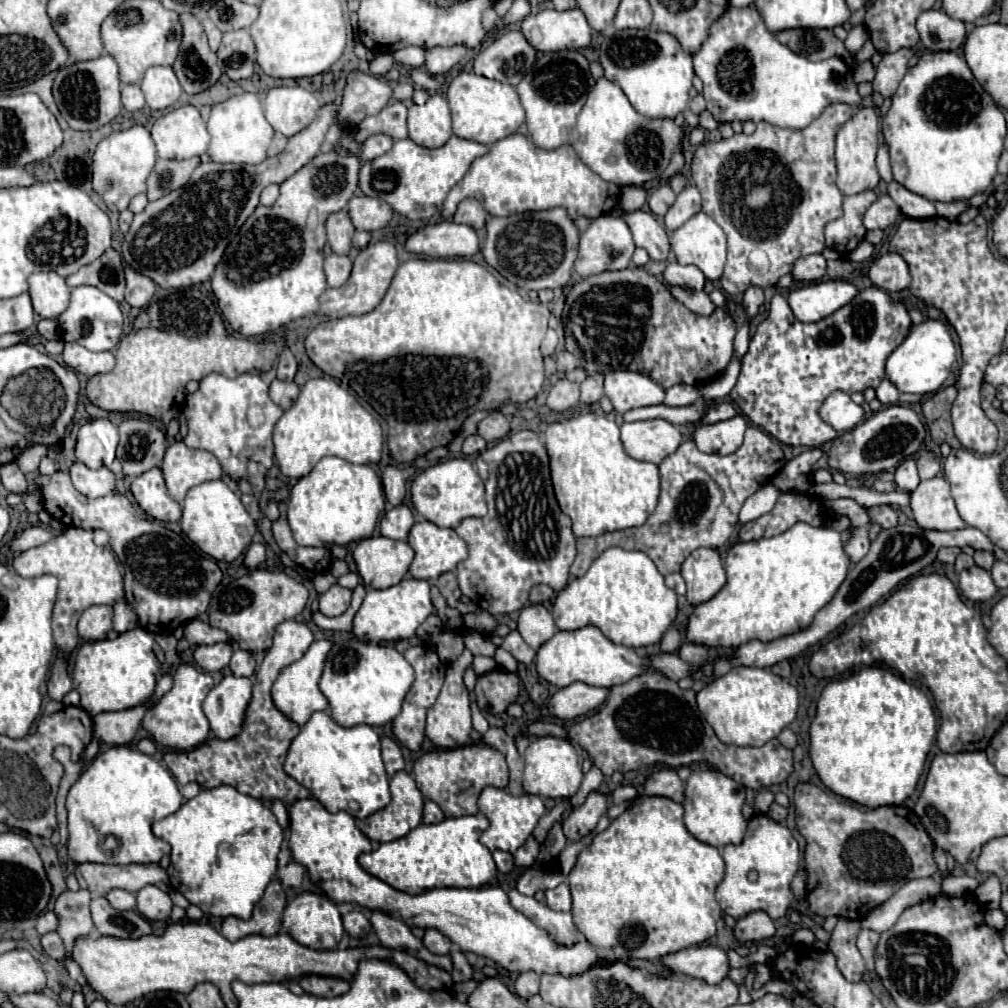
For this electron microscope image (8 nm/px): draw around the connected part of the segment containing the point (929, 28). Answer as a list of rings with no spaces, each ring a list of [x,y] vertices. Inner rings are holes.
[[[927,10],[917,18],[917,32],[921,36],[923,46],[929,52],[953,52],[965,42],[965,24],[961,20],[949,18],[943,10]]]

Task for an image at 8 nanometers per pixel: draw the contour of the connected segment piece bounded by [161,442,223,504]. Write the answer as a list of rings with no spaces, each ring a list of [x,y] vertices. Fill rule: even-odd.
[[[175,442],[167,448],[161,470],[169,496],[179,504],[189,488],[209,480],[219,480],[223,474],[219,460],[211,452],[189,448],[183,442]]]

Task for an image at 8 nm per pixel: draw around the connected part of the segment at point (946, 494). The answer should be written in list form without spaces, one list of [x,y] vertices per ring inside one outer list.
[[[943,476],[919,482],[911,492],[911,510],[915,522],[925,530],[959,530],[965,526]]]

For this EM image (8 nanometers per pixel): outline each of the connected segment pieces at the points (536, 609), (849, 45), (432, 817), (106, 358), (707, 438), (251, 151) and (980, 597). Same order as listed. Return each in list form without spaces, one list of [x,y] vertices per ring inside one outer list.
[[[529,604],[519,614],[517,630],[523,636],[523,640],[537,650],[543,642],[547,642],[557,632],[557,626],[545,606]]]
[[[855,26],[855,28],[849,30],[849,36],[847,36],[847,40],[845,40],[845,48],[847,48],[851,54],[855,54],[867,40],[869,40],[869,36],[867,36],[865,28],[863,28],[863,26]]]
[[[427,800],[425,802],[425,810],[423,810],[423,822],[425,824],[433,824],[433,822],[441,822],[441,820],[445,820],[441,808],[435,802]]]
[[[67,342],[63,348],[63,360],[75,372],[85,376],[95,376],[103,372],[111,372],[115,366],[115,356],[111,352],[91,352],[81,344]]]
[[[735,416],[711,426],[697,426],[693,440],[705,454],[733,454],[743,444],[747,422],[743,416]]]
[[[237,94],[225,102],[219,102],[211,108],[211,116],[205,122],[205,128],[211,134],[209,156],[213,162],[233,162],[233,164],[259,164],[267,158],[267,148],[273,138],[273,128],[263,116],[263,108],[257,94]]]
[[[971,566],[959,574],[959,588],[965,598],[975,602],[989,600],[997,592],[991,574],[979,566]]]

